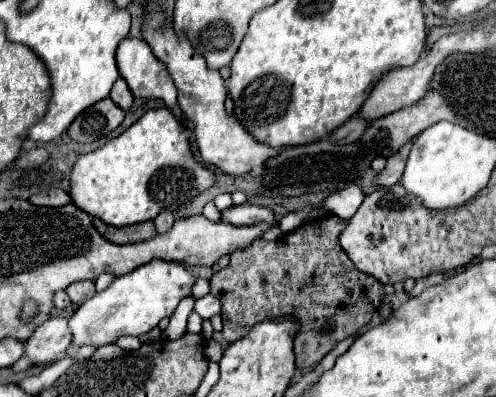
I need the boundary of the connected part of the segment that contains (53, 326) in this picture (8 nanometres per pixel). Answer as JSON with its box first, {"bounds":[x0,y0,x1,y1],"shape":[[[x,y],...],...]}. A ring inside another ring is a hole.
{"bounds":[24,316,72,364],"shape":[[[56,316],[34,330],[34,334],[26,340],[24,354],[36,364],[46,364],[50,360],[62,358],[70,342],[72,332],[68,328],[68,320],[64,316]]]}

